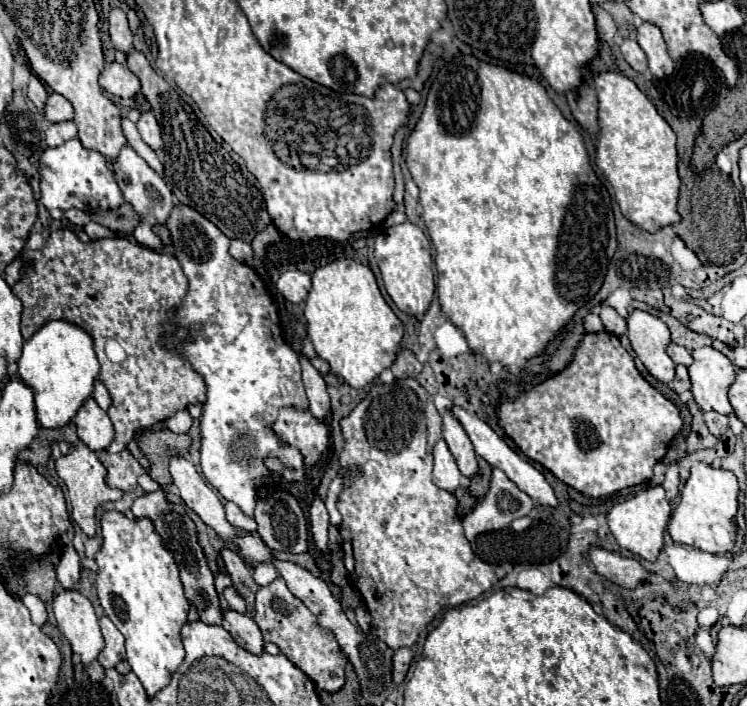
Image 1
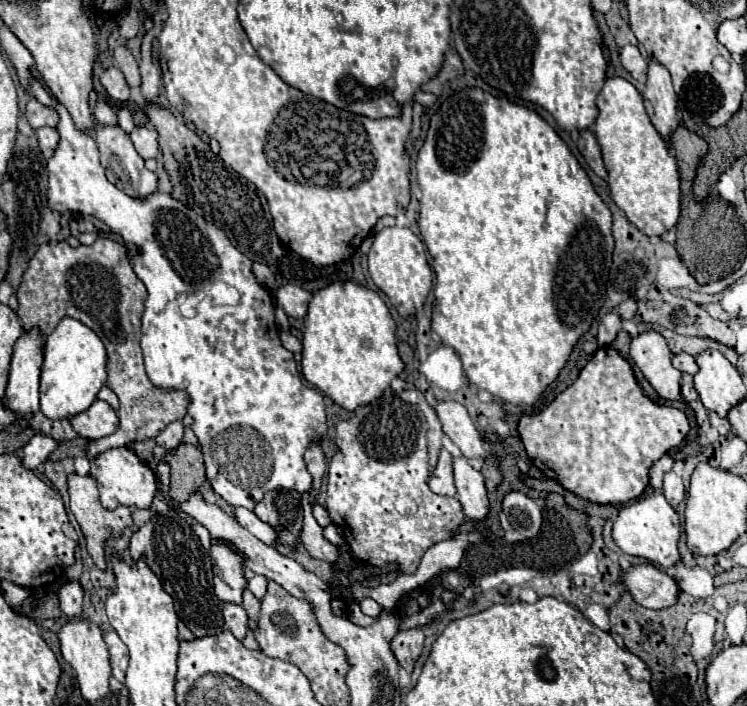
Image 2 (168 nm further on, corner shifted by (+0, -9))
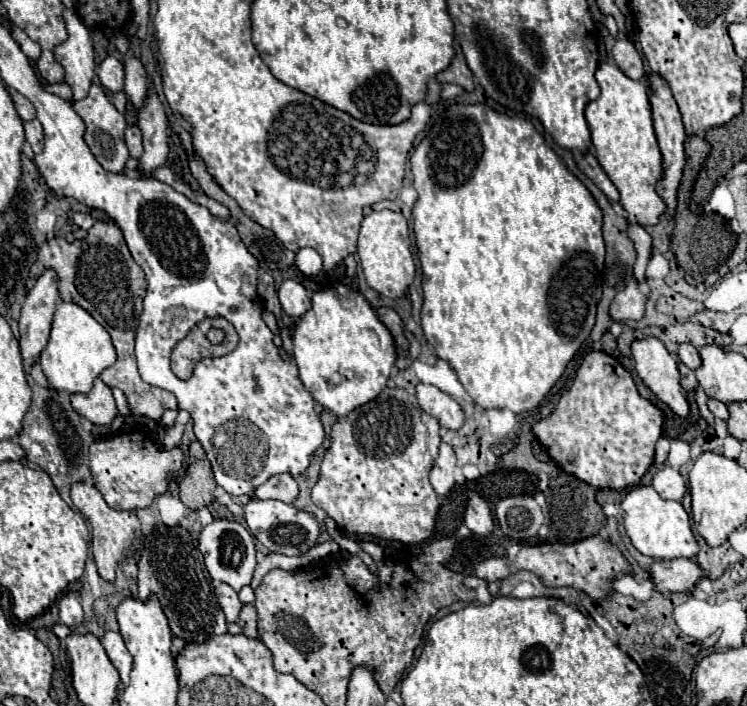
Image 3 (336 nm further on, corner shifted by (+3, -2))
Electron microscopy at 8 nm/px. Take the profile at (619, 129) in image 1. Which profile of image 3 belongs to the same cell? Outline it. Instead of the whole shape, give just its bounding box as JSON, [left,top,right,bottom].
[585,63,665,227]

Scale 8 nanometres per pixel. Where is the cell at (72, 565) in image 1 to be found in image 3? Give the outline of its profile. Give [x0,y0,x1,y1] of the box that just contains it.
[57,593,83,629]

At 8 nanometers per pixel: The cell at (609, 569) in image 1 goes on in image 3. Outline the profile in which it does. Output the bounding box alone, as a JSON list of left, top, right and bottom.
[651,559,705,595]

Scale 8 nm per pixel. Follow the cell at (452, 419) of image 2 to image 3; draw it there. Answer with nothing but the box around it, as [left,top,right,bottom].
[417,385,465,431]

